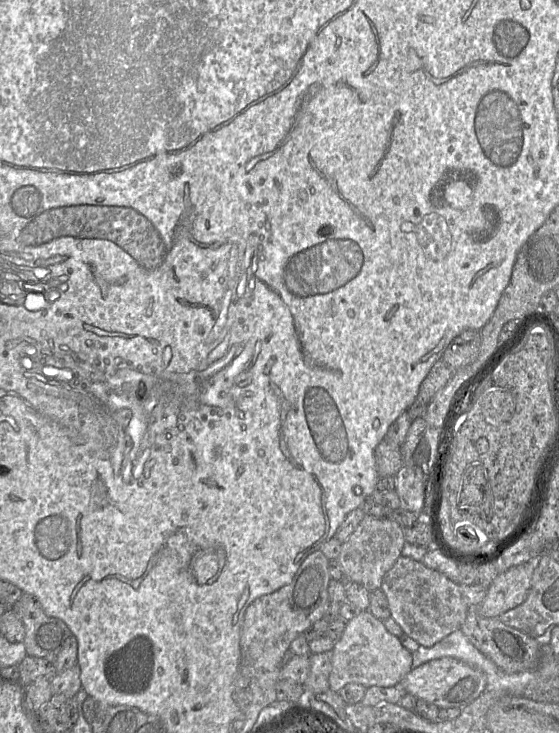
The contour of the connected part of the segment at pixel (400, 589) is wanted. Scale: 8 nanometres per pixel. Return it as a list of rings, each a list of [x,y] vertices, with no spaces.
[[[400,556],[384,575],[380,589],[387,597],[390,617],[406,635],[424,647],[432,647],[459,630],[469,611],[469,606],[462,597],[460,584],[428,568],[421,561],[406,556]]]

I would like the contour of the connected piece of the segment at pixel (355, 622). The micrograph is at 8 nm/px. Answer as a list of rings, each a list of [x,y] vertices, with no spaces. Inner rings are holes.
[[[366,609],[346,622],[341,638],[334,644],[329,689],[338,692],[348,683],[358,683],[366,688],[394,686],[412,669],[412,653],[401,644],[398,637],[387,631],[382,620]]]

